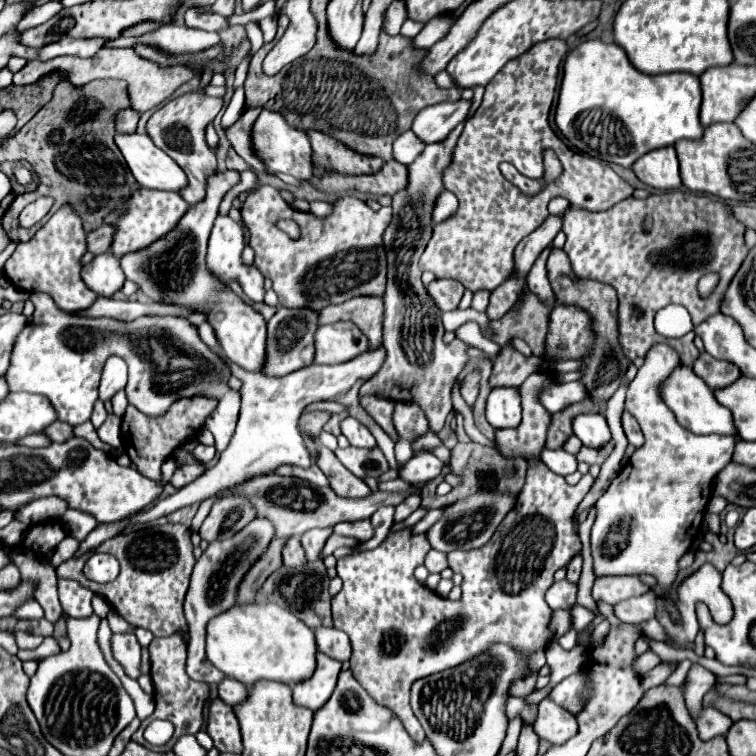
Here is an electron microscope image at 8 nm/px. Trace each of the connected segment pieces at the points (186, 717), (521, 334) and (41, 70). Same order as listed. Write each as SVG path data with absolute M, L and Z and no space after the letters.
M178 630L174 632L172 636L168 638L154 638L152 644L148 646L150 650L150 676L152 676L152 682L154 682L154 702L156 702L156 710L152 716L148 716L140 728L134 732L132 740L134 742L140 742L140 744L148 744L144 740L144 728L156 720L156 718L162 718L162 720L170 720L174 724L174 736L168 740L168 744L164 746L152 746L154 750L160 750L160 752L166 752L166 750L172 750L176 740L184 734L198 734L202 724L204 724L204 702L208 700L210 696L210 688L206 682L196 682L192 680L186 670L184 670L184 664L186 664L186 640L184 640L184 632Z
M528 294L520 308L514 308L500 320L490 322L490 328L494 330L494 342L504 346L510 338L516 336L532 348L534 356L542 356L550 310L552 308L544 308L536 296Z
M130 46L130 48L102 48L96 56L86 58L86 60L76 58L76 56L58 56L58 58L46 60L46 62L34 60L34 62L28 62L20 72L14 74L14 84L20 84L20 86L32 84L32 82L38 82L42 76L46 76L48 72L58 72L58 70L68 72L68 80L72 84L88 84L88 82L98 80L98 78L120 78L120 80L128 82L132 106L138 112L146 112L146 110L156 108L161 102L168 100L183 83L200 76L198 70L194 70L186 64L174 64L174 66L162 68L160 64L136 54L136 50Z

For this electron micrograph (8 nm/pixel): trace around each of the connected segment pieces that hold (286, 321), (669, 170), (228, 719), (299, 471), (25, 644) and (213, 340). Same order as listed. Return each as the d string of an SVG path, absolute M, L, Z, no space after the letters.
M280 306L278 312L268 322L268 366L264 366L264 374L286 376L286 372L294 372L298 368L312 364L316 330L318 330L316 310Z
M674 146L644 154L634 166L634 174L648 186L658 190L676 190L682 186L678 172L678 158Z
M216 698L210 704L206 732L212 736L214 746L220 752L242 752L238 718L236 718L232 706L224 704L220 698Z
M312 464L310 468L300 468L300 466L280 466L280 468L276 468L276 472L278 474L284 474L284 476L294 476L294 478L302 478L302 480L312 480L314 484L318 484L318 486L330 486L330 482L328 482L328 476L316 466L316 464Z
M24 631L15 632L15 639L19 649L33 650L38 647L42 641L35 641L34 634L28 634Z
M204 322L204 324L200 324L200 338L212 348L212 350L216 350L218 348L218 352L222 352L222 348L220 348L220 342L218 342L218 338L216 338L216 334L214 334L214 328L210 328L210 324L208 322Z

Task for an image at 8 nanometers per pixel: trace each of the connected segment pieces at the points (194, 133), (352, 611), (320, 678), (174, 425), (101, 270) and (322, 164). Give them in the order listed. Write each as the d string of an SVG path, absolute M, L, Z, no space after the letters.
M186 94L176 100L170 100L166 106L162 106L158 112L152 114L148 120L148 136L162 148L168 156L172 156L184 172L188 172L188 188L180 192L180 196L190 204L198 204L206 198L206 184L212 174L216 174L216 154L206 144L206 126L216 118L216 114L222 108L222 98L210 98L206 94Z
M540 458L528 460L526 484L520 490L512 512L508 512L508 516L496 528L490 542L484 544L484 548L480 546L474 550L454 550L448 554L450 568L464 576L462 600L458 602L438 596L414 577L416 566L424 562L424 556L432 546L428 544L424 532L414 534L410 526L390 532L374 550L354 552L338 560L336 570L344 580L344 586L332 598L332 618L334 626L346 632L352 640L350 670L378 704L384 704L392 712L396 712L396 716L400 716L404 728L408 728L414 740L424 740L424 730L420 728L420 722L410 708L410 686L414 680L464 664L466 660L476 658L498 642L516 648L516 652L522 654L524 662L528 662L532 654L548 648L554 638L550 630L552 608L546 604L544 594L554 582L554 572L558 568L564 568L568 560L580 550L580 538L574 536L572 530L572 516L592 484L594 478L586 474L576 486L570 486Z
M318 652L318 668L316 668L312 680L306 680L304 684L296 684L296 688L292 688L294 702L298 706L310 708L312 712L320 710L330 700L330 696L336 688L340 668L342 668L342 662L332 660L332 658L324 656L322 652Z
M204 396L186 398L186 400L176 402L168 410L168 414L162 416L162 418L150 418L150 416L142 414L138 408L128 406L128 410L124 414L124 420L122 420L122 446L128 452L136 470L144 478L148 478L152 482L160 482L162 462L166 458L170 458L176 448L180 448L182 444L186 444L188 440L198 436L198 432L206 424L208 416L216 410L216 406L218 406L218 402L214 398L204 398Z
M112 252L96 256L90 264L84 266L82 280L92 288L98 296L114 296L124 286L124 272L120 266L120 258Z
M308 132L308 136L314 150L312 156L316 174L322 174L324 168L336 168L344 174L370 174L382 166L380 158L360 156L330 136L324 136L322 132Z

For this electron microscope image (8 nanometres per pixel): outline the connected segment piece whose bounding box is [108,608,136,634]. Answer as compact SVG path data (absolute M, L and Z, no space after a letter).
M110 608L110 612L108 612L108 624L110 624L114 634L116 632L120 634L120 632L134 632L136 630L136 626L132 626L130 622L124 622L124 618L120 614L116 614L114 608Z

